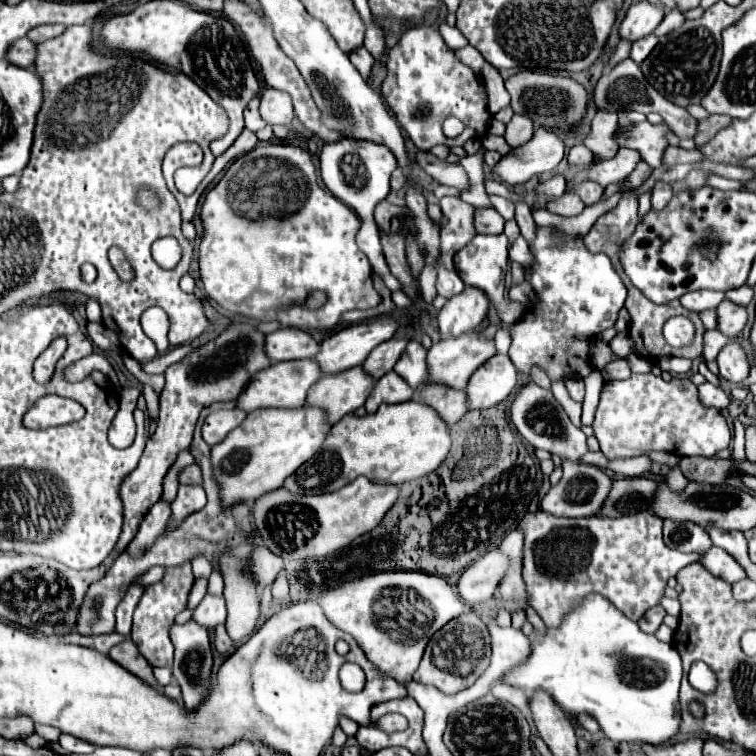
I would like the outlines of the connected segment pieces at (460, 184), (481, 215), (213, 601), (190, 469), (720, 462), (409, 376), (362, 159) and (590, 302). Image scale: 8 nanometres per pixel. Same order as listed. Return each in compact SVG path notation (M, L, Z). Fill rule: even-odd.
M419 151L415 155L415 161L427 175L437 179L441 185L451 185L451 187L457 187L459 191L469 189L469 179L467 179L467 173L461 163L451 163L447 159L439 159L429 151Z
M475 209L473 225L475 225L477 233L495 235L495 233L503 233L505 219L495 209Z
M205 595L205 599L193 611L193 621L205 625L209 631L213 631L219 623L225 623L225 617L227 617L225 599L213 595Z
M187 465L179 473L179 483L201 483L201 471L197 465Z
M681 457L681 473L689 481L701 481L701 483L723 483L729 477L729 471L737 469L733 461L729 459L713 459L713 457Z
M409 341L405 353L399 357L395 371L413 387L419 389L427 379L427 351L419 341Z
M343 139L343 141L337 141L337 143L323 145L319 159L321 159L321 179L323 179L325 187L335 197L339 197L345 205L355 209L355 213L361 219L361 229L357 233L359 249L369 257L371 265L373 265L373 271L383 275L385 285L391 291L399 291L401 283L391 275L391 271L385 263L381 243L379 243L377 225L373 221L375 205L381 199L385 199L387 193L389 193L389 177L397 169L397 159L393 157L393 153L389 149L385 149L385 145L377 145L377 143L371 143L371 141L353 141L353 139Z
M539 227L537 239L531 245L537 263L531 267L529 281L537 293L537 303L533 305L531 313L525 313L521 321L515 321L507 329L511 335L509 357L517 367L517 371L525 375L529 375L533 365L541 365L551 379L567 379L573 373L587 377L593 369L589 363L589 337L599 335L607 327L613 327L613 323L617 321L617 311L621 311L625 303L627 289L621 283L619 275L615 273L607 255L589 253L579 237L567 237L563 245L557 245L551 239L551 231L557 233L553 227Z

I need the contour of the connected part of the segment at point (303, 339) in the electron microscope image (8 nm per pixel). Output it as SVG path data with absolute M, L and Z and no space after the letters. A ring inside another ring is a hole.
M285 327L285 329L279 329L271 335L267 335L265 351L267 351L271 363L291 361L291 359L307 359L307 357L317 355L319 343L303 329Z

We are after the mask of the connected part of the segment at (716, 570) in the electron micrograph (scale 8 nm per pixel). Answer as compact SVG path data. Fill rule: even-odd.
M719 547L707 549L701 555L699 563L705 565L705 569L709 569L709 573L725 579L727 583L737 583L737 581L747 577L745 569L729 553L725 553L725 549L719 549Z

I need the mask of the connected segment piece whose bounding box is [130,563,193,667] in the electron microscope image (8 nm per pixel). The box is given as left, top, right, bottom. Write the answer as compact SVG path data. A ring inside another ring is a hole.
M185 563L183 567L177 567L177 583L169 581L149 585L134 611L130 637L153 667L173 665L173 643L169 639L169 625L173 625L173 619L185 609L191 585L193 585L191 565Z

